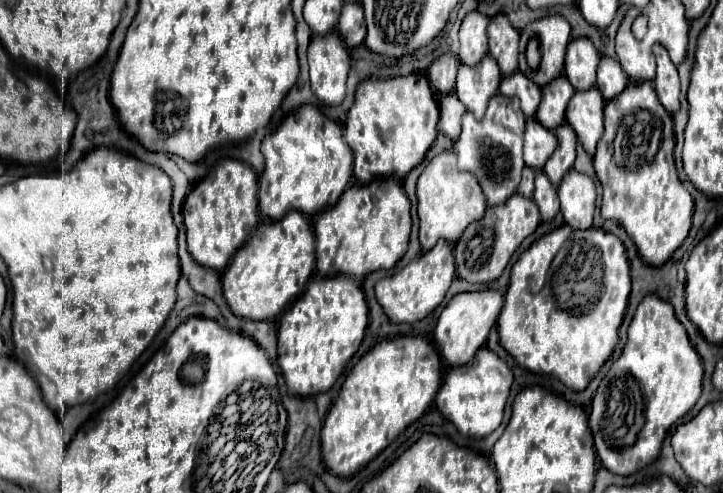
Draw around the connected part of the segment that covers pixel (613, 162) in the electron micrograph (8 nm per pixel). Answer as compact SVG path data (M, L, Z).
M650 80L630 82L618 96L606 102L604 110L604 134L598 142L594 154L594 170L602 182L602 218L616 220L628 232L628 236L638 246L638 254L644 262L652 266L662 266L672 252L686 240L692 224L694 202L692 196L682 188L676 166L674 166L674 124L672 116L656 98L654 84Z

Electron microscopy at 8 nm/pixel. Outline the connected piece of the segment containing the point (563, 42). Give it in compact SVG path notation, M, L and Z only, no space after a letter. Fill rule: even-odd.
M546 16L530 22L520 30L520 64L518 70L526 74L530 80L538 82L538 86L546 86L552 78L558 78L564 68L564 54L570 42L570 24L564 16ZM530 40L538 42L540 48L540 64L538 68L530 68L526 62L526 46Z

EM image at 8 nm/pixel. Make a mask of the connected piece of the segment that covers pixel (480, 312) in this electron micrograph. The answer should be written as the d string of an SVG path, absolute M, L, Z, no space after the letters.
M480 290L480 292L460 292L456 294L448 306L442 310L436 330L434 330L434 342L442 358L450 366L466 364L476 354L478 346L486 344L490 328L496 324L498 314L504 304L504 294L500 290Z

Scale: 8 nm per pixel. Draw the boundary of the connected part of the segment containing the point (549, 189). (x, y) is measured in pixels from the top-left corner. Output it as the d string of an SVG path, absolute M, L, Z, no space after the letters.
M536 170L536 182L534 182L534 194L532 194L534 202L540 208L540 216L542 220L552 220L558 210L560 210L560 202L558 202L558 190L556 186L546 178L546 174L542 170Z

